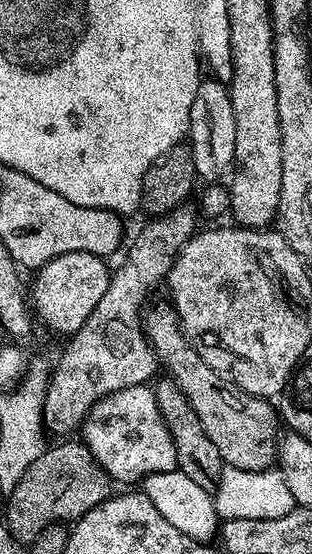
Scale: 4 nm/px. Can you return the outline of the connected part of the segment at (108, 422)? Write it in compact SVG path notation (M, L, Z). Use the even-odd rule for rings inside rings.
M148 383L124 388L121 392L113 392L109 396L104 396L99 402L95 402L93 409L85 416L85 422L79 429L79 436L113 482L137 479L140 481L150 476L152 472L171 472L177 468L173 435L169 433L167 422L163 420L155 394Z

